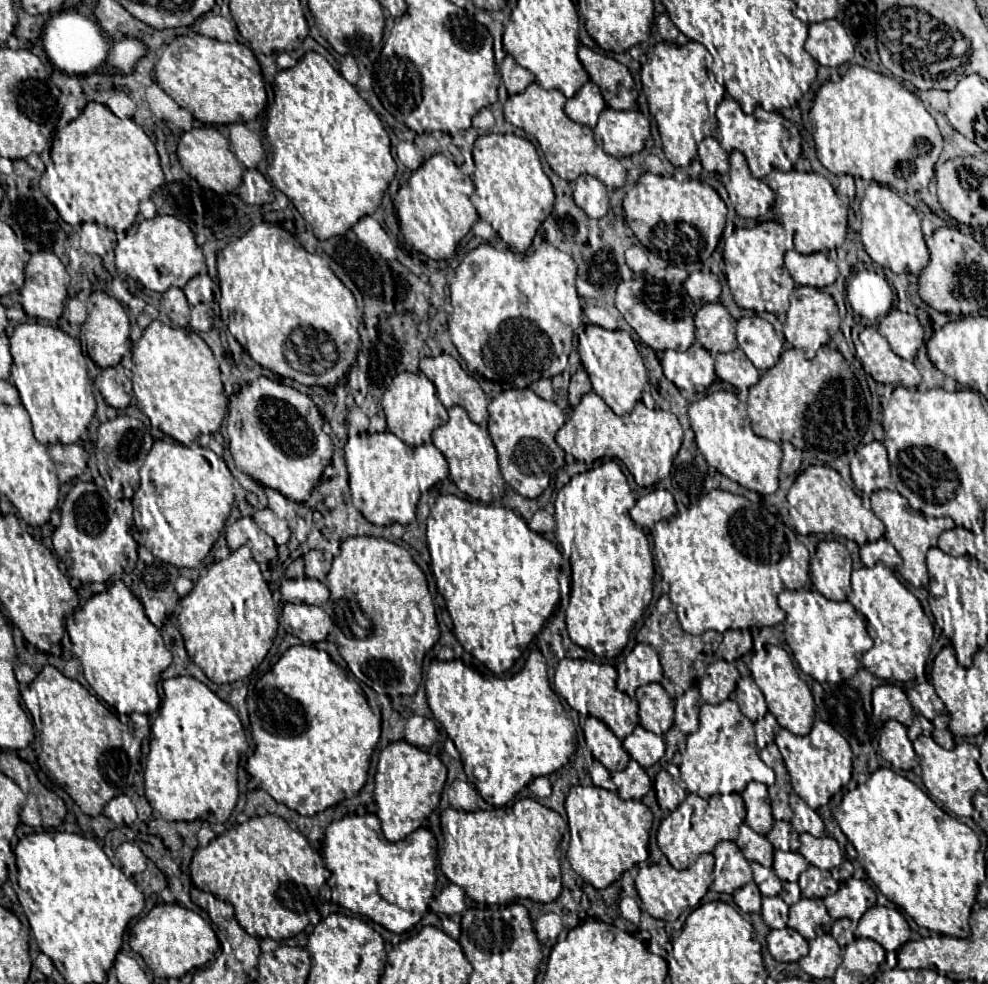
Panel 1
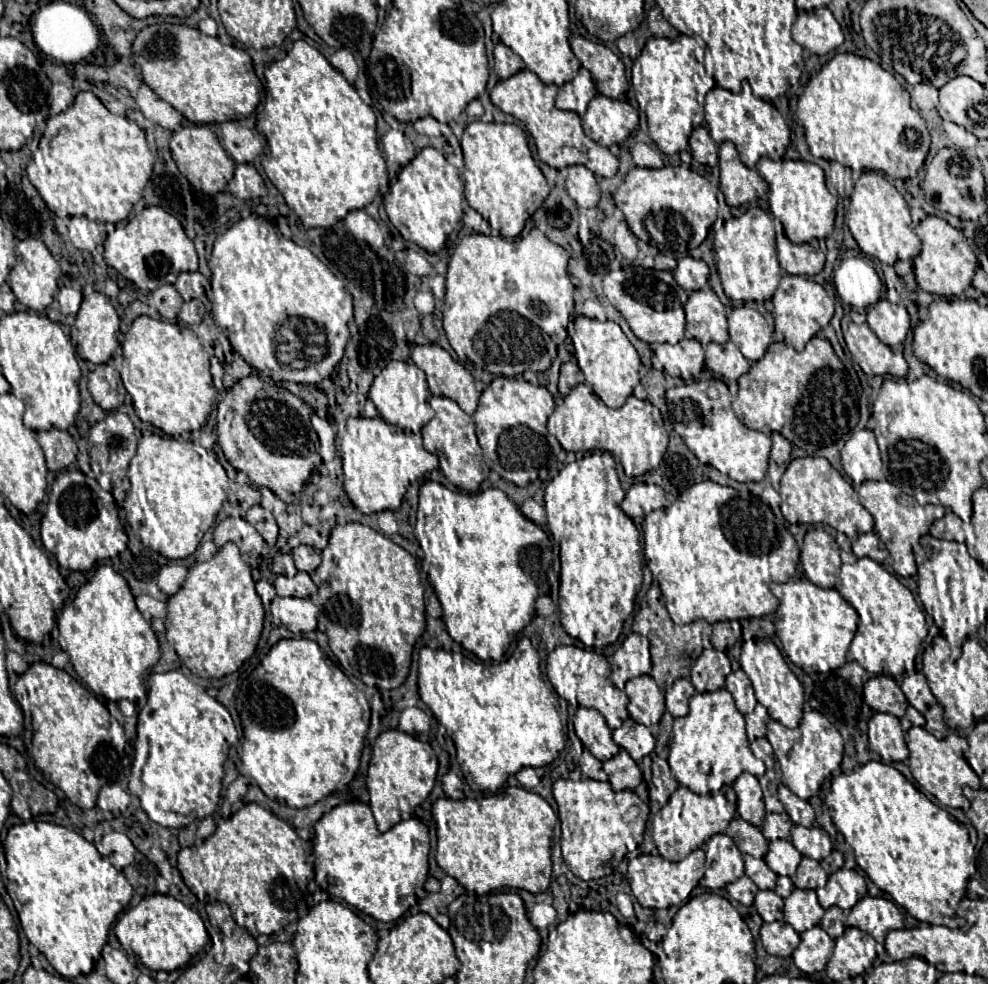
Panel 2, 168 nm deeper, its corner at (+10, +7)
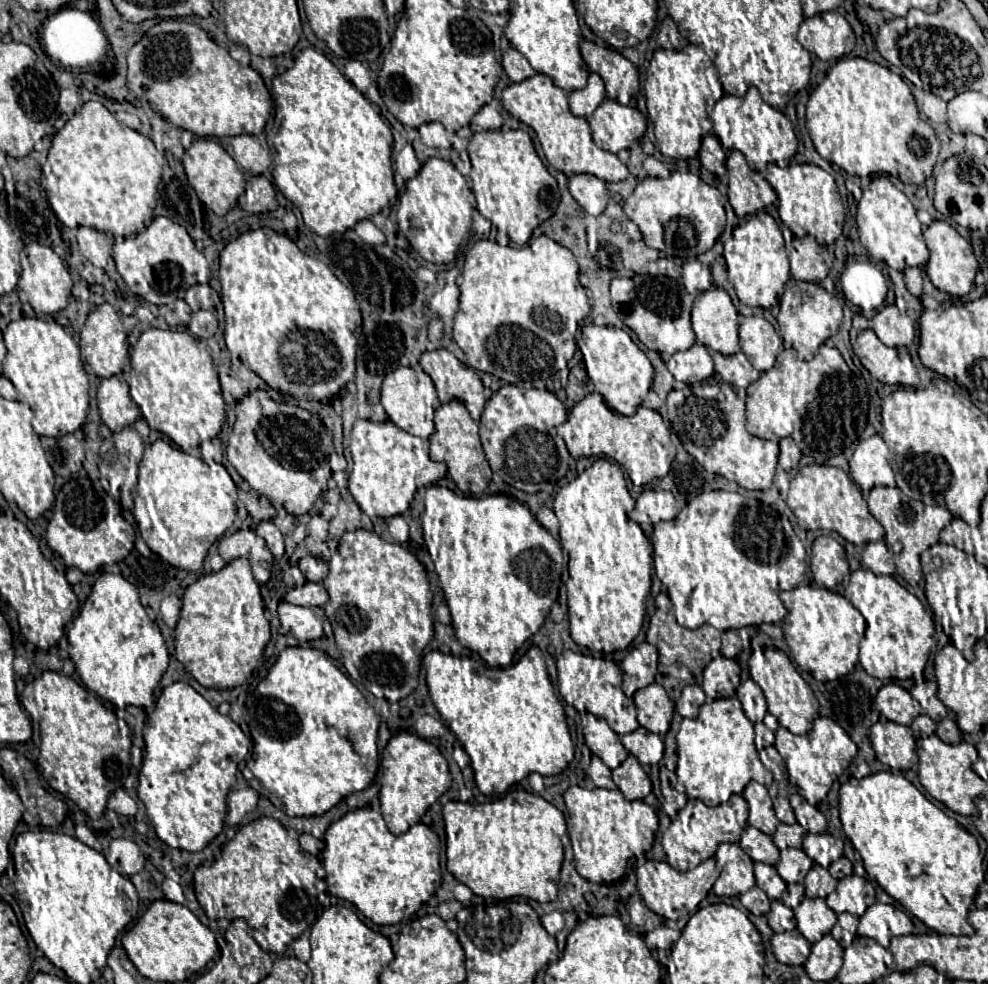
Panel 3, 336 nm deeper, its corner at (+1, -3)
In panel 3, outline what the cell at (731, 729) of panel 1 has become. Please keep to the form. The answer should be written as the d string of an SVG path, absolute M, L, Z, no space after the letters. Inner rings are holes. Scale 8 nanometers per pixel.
M737 698L705 702L695 720L683 720L676 743L678 761L675 789L705 802L707 806L717 806L727 802L733 794L741 794L751 780L763 786L773 782L773 774L763 766L753 744L753 722L745 718Z

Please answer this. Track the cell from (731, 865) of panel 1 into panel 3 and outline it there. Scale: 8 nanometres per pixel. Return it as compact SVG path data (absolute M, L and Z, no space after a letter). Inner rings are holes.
M721 844L715 860L721 872L713 886L717 896L739 896L755 886L753 860L739 848L739 844Z

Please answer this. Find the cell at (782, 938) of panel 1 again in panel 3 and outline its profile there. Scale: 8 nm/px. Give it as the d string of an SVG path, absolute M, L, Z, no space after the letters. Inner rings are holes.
M797 930L775 934L771 938L773 954L781 964L803 964L811 952L811 944Z

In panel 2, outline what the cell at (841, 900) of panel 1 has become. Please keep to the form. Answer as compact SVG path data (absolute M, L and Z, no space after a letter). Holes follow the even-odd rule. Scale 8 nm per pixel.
M840 868L838 872L830 874L828 884L824 888L816 890L820 906L840 906L842 910L850 910L860 898L866 896L866 882L864 876L856 870Z

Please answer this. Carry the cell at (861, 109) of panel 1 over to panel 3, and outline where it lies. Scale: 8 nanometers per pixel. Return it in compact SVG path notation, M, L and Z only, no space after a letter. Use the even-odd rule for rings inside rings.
M843 58L825 76L825 80L813 90L807 102L807 130L821 158L837 164L847 174L871 176L871 174L899 174L905 184L923 184L935 166L939 154L939 140L933 128L919 118L919 110L909 86L903 78L889 68L863 58Z

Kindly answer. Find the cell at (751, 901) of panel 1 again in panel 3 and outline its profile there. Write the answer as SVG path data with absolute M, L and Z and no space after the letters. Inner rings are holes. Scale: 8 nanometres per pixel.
M753 886L749 892L741 894L741 904L755 916L761 916L761 914L767 914L769 912L769 898L767 894L759 888L759 886Z

